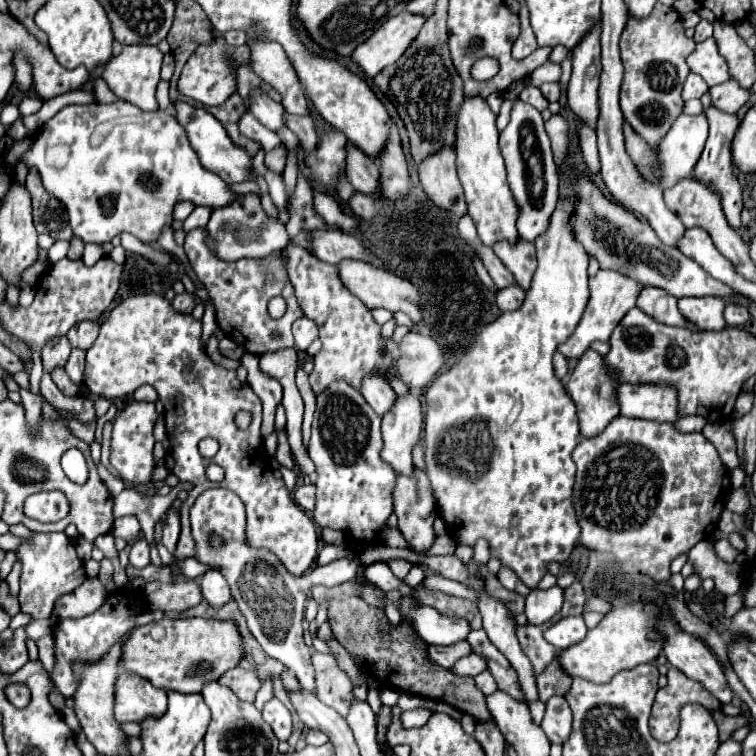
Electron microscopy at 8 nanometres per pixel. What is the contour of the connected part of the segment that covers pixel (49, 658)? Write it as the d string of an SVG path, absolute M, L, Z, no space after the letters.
M46 635L37 641L38 656L45 670L51 675L55 664L54 639L52 635Z

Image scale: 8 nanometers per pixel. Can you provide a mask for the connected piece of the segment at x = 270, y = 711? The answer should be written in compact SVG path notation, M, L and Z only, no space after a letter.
M270 699L270 701L264 705L262 715L264 715L266 723L272 727L274 735L278 737L278 741L288 741L290 731L292 731L290 711L288 711L278 699Z

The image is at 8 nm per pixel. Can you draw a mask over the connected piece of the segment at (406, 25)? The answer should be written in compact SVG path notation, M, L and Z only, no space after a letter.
M402 11L400 15L388 19L368 41L356 47L352 59L362 67L368 77L374 77L384 67L396 63L404 55L410 43L418 37L424 23L426 17Z

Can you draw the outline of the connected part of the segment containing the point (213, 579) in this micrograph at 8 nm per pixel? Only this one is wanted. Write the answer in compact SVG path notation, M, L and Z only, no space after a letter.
M210 569L202 575L200 579L200 589L204 599L212 605L212 607L222 607L226 601L230 601L230 589L226 579L220 575L220 571Z

